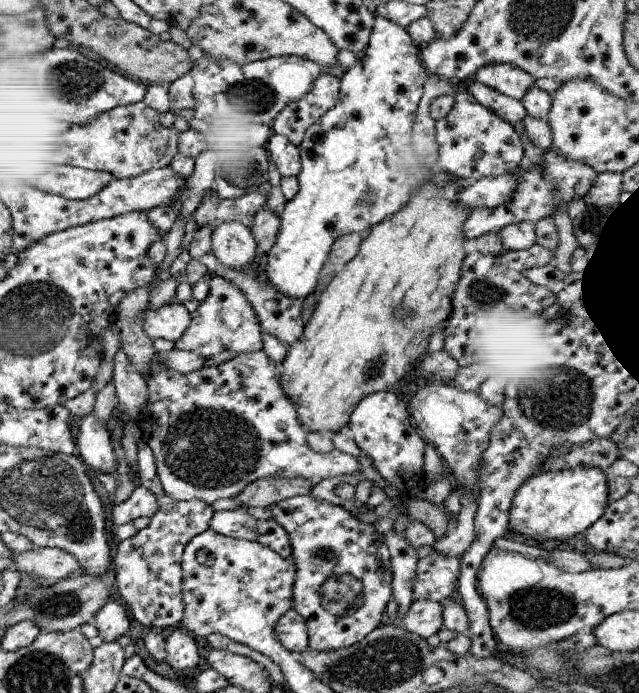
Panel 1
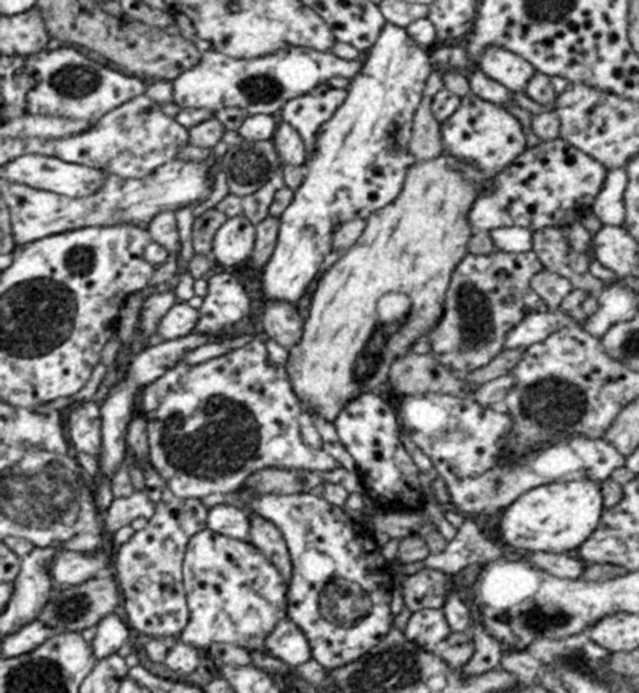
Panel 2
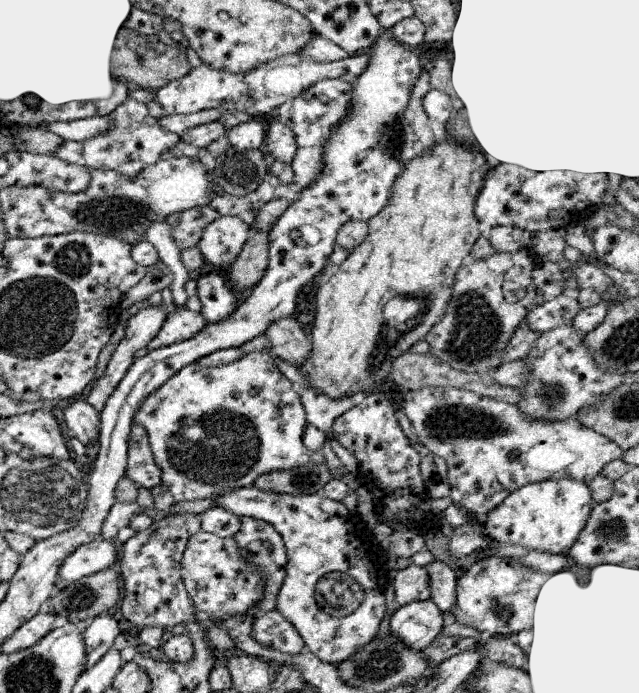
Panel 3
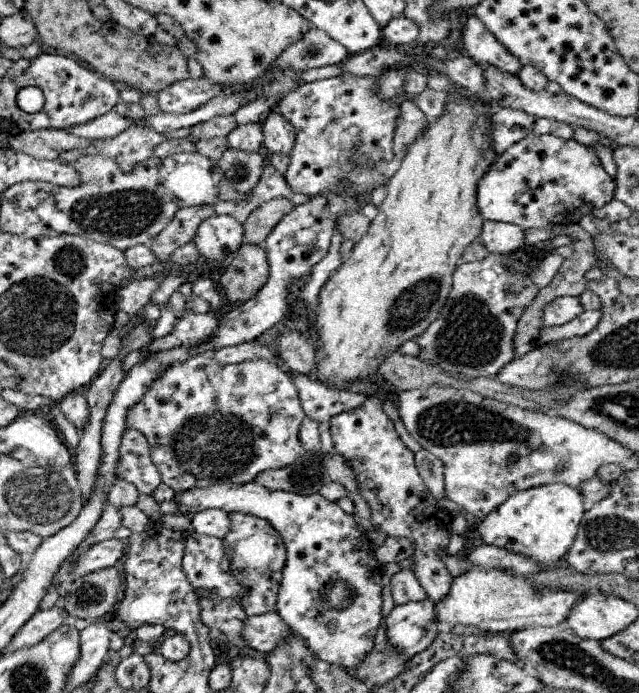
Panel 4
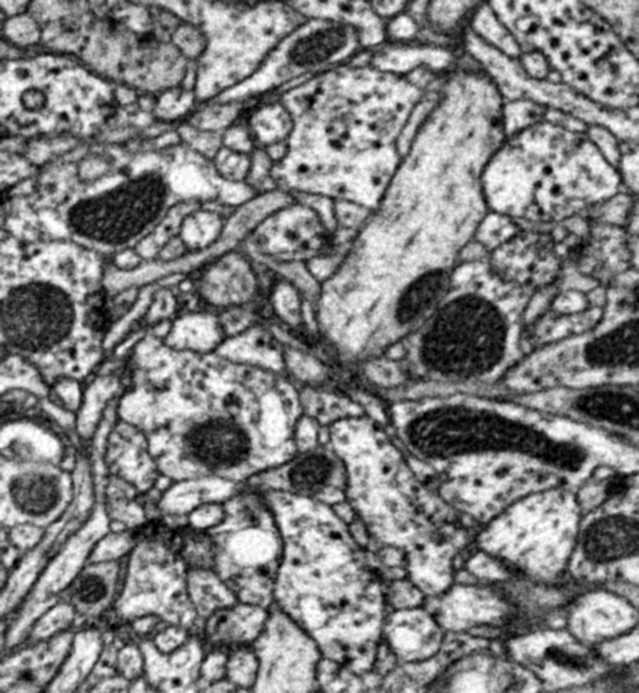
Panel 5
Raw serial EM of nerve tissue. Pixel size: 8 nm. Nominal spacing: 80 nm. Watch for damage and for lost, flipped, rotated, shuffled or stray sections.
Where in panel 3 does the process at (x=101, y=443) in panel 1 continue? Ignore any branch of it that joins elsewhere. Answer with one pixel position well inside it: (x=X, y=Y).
(x=83, y=422)

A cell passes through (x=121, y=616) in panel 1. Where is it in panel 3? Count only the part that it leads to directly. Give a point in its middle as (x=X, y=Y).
(x=103, y=634)

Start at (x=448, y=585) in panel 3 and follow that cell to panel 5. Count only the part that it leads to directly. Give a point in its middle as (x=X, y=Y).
(x=398, y=512)

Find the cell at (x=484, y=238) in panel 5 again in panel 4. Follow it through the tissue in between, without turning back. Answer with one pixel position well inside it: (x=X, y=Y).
(x=499, y=238)

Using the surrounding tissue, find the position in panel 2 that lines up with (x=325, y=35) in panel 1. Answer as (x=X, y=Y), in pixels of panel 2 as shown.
(x=334, y=32)

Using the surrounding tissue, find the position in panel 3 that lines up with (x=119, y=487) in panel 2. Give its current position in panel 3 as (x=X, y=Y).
(x=121, y=489)

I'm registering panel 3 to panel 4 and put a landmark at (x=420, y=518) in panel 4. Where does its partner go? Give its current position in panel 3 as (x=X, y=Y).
(x=420, y=518)

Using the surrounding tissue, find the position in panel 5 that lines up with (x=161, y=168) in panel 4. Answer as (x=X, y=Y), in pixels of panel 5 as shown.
(x=156, y=167)

